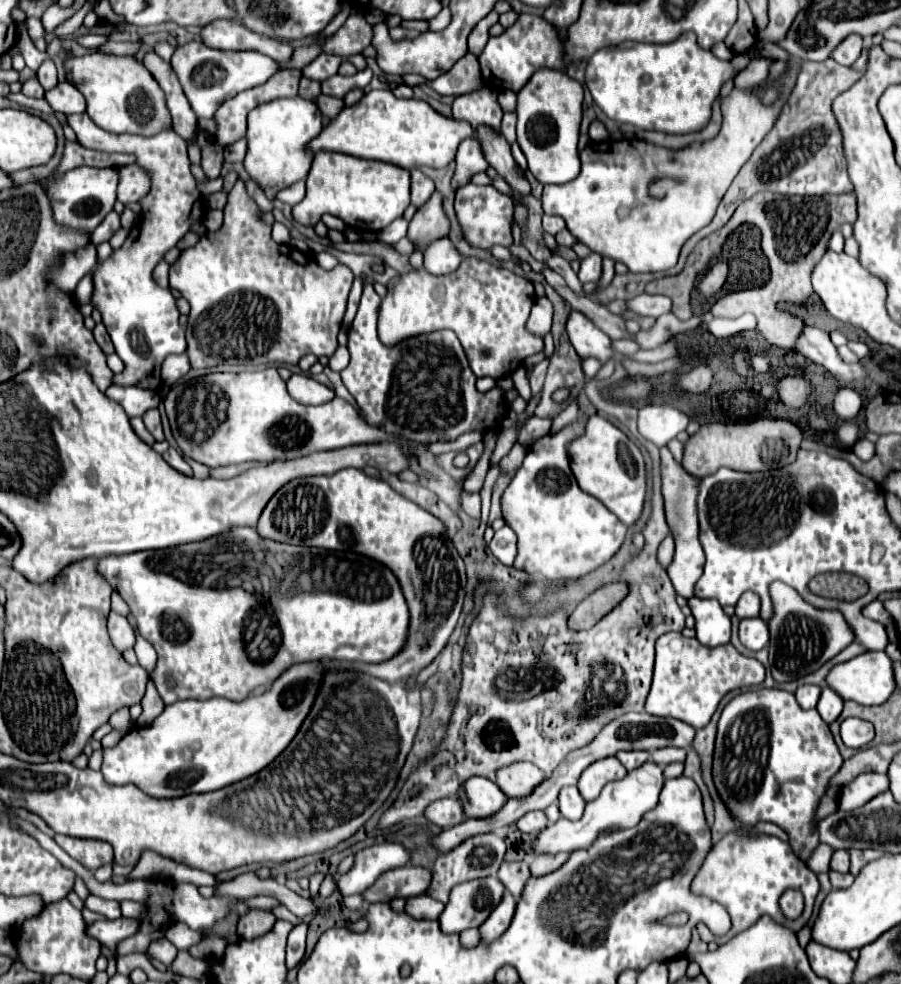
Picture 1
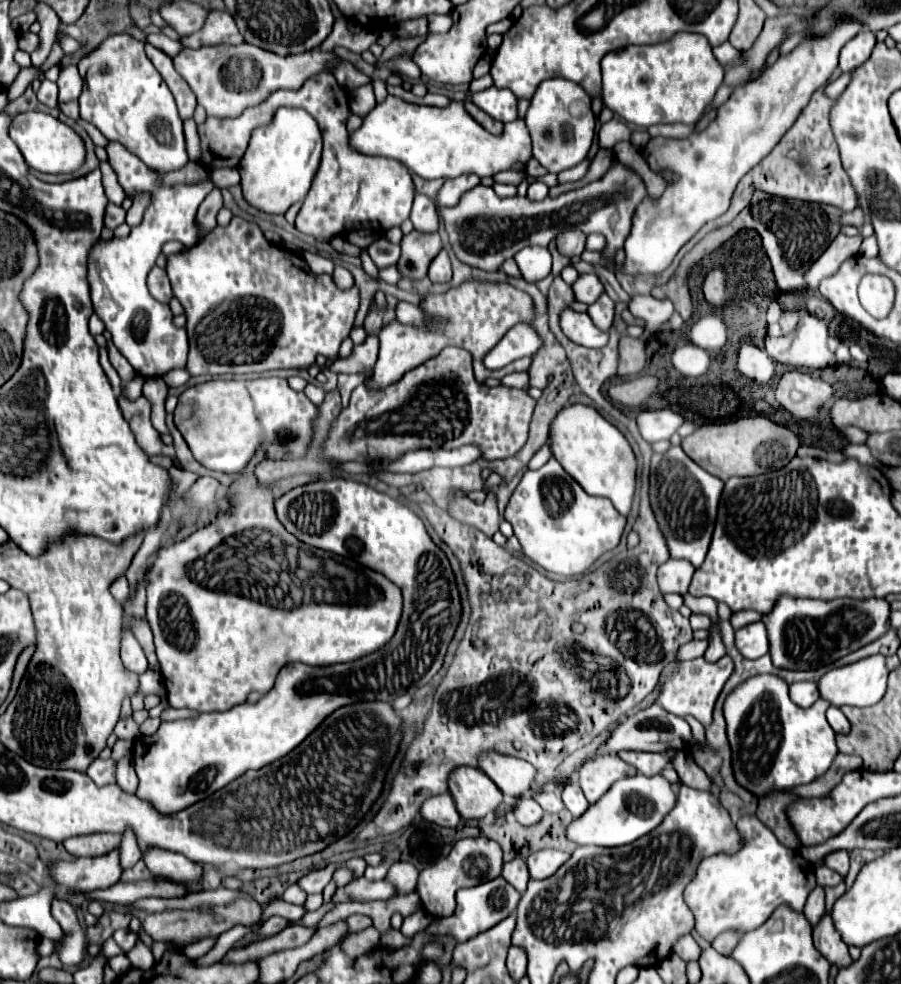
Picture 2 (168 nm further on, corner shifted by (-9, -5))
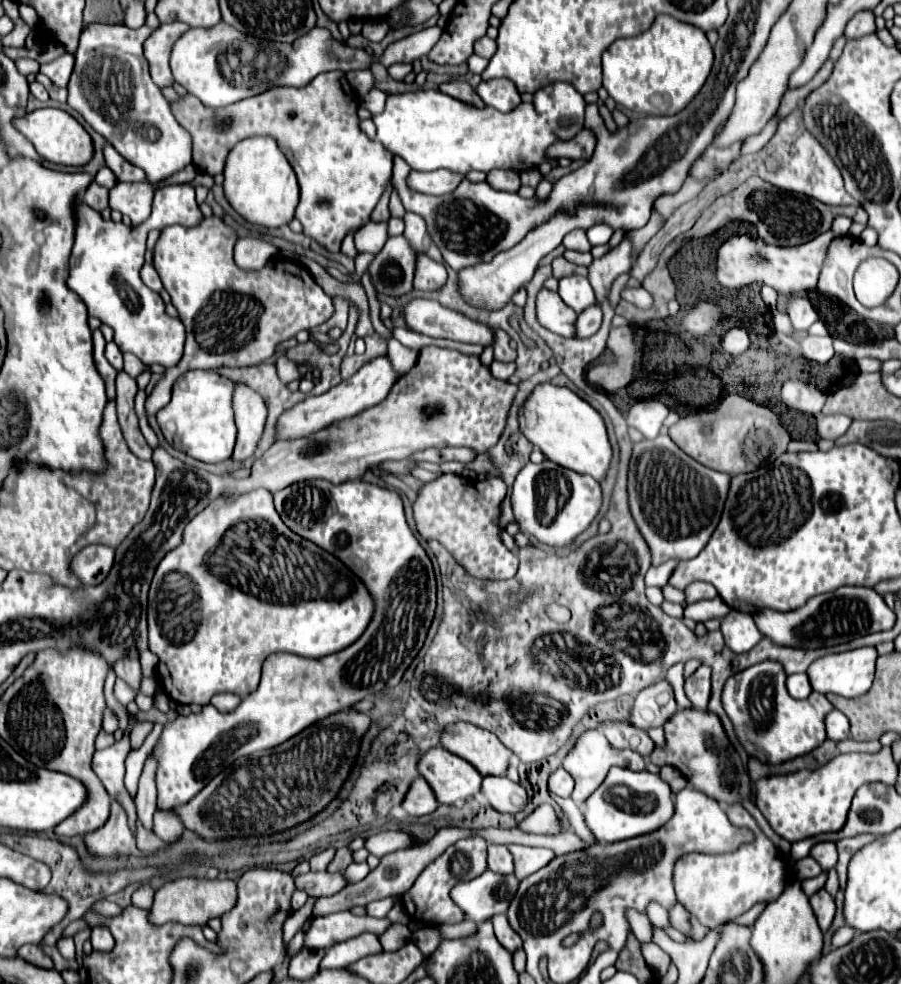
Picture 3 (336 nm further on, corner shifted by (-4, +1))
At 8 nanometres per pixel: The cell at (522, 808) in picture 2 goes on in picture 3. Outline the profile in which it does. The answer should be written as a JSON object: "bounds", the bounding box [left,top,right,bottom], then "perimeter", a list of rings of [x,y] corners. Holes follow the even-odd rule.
{"bounds":[481,777,527,813],"perimeter":[[[483,777],[481,793],[499,813],[519,813],[527,801],[525,789],[507,777]]]}

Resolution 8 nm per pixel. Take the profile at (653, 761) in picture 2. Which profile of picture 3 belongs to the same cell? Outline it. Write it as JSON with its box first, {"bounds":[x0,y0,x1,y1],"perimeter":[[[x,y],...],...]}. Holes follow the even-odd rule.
{"bounds":[603,721,655,765],"perimeter":[[[619,721],[619,723],[605,723],[603,725],[603,735],[609,739],[609,743],[615,749],[637,751],[645,759],[647,765],[651,763],[649,755],[655,749],[655,743],[651,741],[651,737],[645,731],[635,729],[629,723],[625,723],[625,721]]]}

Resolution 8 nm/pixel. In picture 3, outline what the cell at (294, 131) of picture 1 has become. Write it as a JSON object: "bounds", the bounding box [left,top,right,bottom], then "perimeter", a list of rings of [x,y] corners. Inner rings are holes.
{"bounds":[223,137,299,227],"perimeter":[[[249,137],[231,149],[225,165],[223,189],[227,201],[241,217],[263,227],[287,225],[299,201],[299,185],[293,167],[273,137]]]}

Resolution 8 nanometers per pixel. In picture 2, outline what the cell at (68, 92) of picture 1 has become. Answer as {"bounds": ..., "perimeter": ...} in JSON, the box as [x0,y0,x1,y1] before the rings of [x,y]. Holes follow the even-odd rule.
{"bounds":[56,65,82,101],"perimeter":[[[68,65],[60,71],[60,77],[56,81],[58,85],[58,101],[70,101],[78,99],[82,93],[82,77],[78,75],[76,65]]]}

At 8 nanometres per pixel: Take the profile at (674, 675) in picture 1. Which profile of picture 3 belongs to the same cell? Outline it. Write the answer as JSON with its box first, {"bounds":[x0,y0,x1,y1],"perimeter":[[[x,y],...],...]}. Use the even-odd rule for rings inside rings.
{"bounds":[685,665,711,711],"perimeter":[[[701,665],[685,679],[685,695],[695,709],[707,711],[707,701],[711,695],[711,669],[707,665]]]}

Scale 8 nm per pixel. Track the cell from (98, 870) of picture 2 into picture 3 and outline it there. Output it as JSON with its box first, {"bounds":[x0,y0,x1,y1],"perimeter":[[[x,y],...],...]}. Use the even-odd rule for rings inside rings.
{"bounds":[85,803,139,857],"perimeter":[[[113,803],[109,821],[85,837],[85,847],[93,857],[129,857],[139,853],[127,827],[127,815],[119,803]]]}

